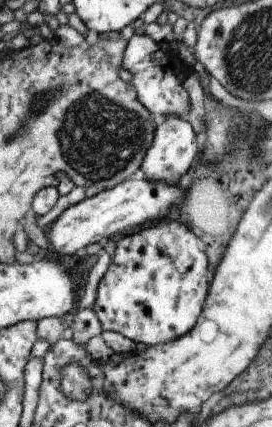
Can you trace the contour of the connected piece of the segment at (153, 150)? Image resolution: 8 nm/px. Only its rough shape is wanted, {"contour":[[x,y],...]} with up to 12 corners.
{"contour":[[167,115],[140,169],[149,182],[177,184],[194,166],[198,135]]}

